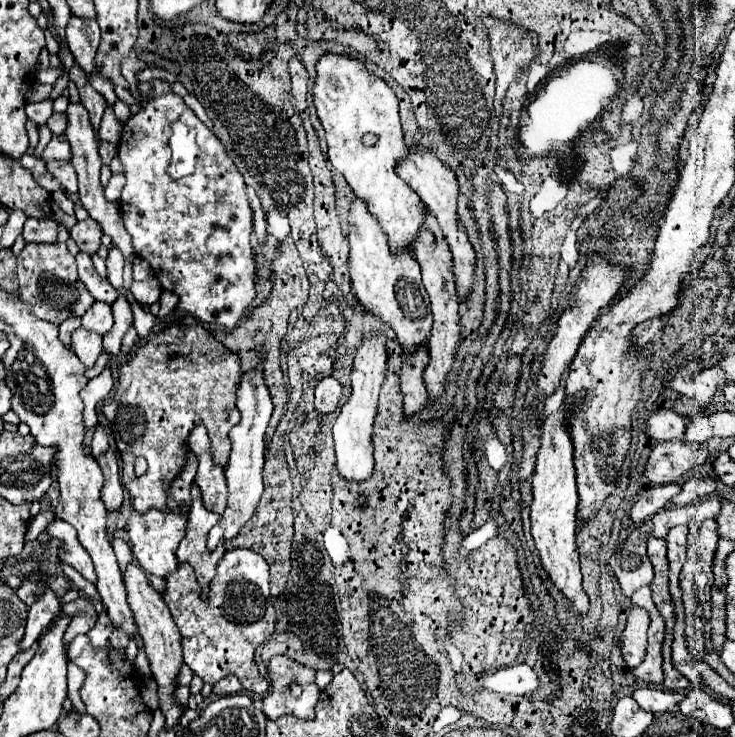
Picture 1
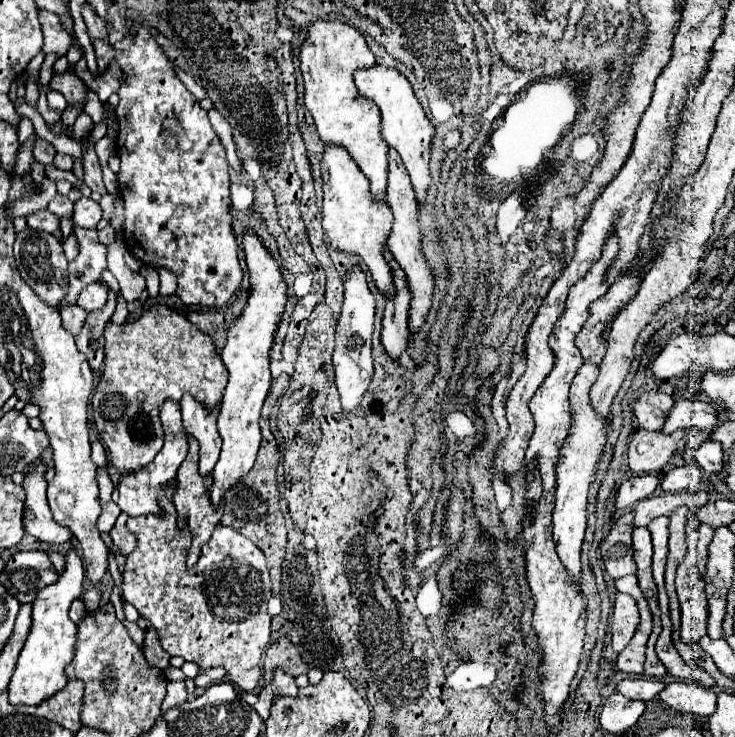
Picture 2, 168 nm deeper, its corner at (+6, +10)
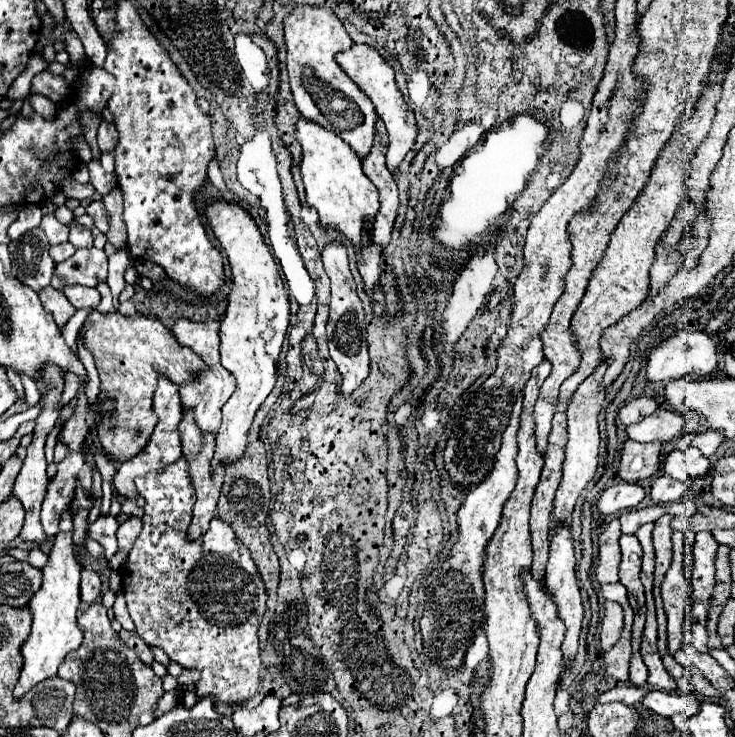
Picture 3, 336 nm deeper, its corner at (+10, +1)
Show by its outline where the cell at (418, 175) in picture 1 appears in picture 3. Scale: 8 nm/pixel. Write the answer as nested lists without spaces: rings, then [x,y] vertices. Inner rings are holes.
[[[355,43],[349,47],[349,51],[337,53],[335,61],[341,65],[341,69],[361,87],[361,91],[367,93],[367,97],[371,99],[371,103],[375,105],[375,111],[381,115],[381,119],[385,121],[387,133],[389,133],[389,145],[387,145],[387,167],[389,171],[395,171],[399,167],[399,163],[403,161],[403,157],[407,155],[407,151],[415,145],[415,137],[417,137],[417,125],[415,125],[415,115],[409,109],[409,105],[403,101],[403,95],[395,83],[395,73],[393,67],[389,65],[389,61],[385,57],[381,57],[371,45],[365,43]]]

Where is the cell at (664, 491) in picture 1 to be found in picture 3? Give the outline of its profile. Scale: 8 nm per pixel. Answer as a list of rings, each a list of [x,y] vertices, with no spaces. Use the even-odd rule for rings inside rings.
[[[617,483],[607,487],[599,499],[597,499],[597,509],[601,515],[613,515],[619,511],[629,511],[635,509],[645,497],[645,491],[637,483]]]

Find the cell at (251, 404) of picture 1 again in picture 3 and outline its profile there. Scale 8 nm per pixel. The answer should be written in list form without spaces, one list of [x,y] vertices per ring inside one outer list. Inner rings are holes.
[[[223,199],[207,201],[205,217],[231,267],[231,291],[227,295],[229,303],[219,329],[219,353],[221,365],[235,375],[237,389],[223,405],[223,421],[217,431],[215,447],[215,461],[227,465],[243,457],[253,417],[275,385],[279,353],[291,311],[277,263],[269,253],[253,217],[241,205]]]

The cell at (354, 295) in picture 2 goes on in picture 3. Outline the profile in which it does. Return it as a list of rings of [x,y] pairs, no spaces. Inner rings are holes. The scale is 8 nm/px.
[[[331,243],[323,249],[321,261],[325,267],[325,273],[331,281],[331,311],[329,311],[329,323],[327,323],[327,343],[331,359],[337,363],[343,385],[341,393],[351,395],[353,389],[357,389],[363,379],[369,373],[369,351],[367,351],[367,325],[365,325],[365,313],[363,303],[357,295],[357,285],[353,281],[353,275],[349,271],[347,263],[347,251],[343,243]]]

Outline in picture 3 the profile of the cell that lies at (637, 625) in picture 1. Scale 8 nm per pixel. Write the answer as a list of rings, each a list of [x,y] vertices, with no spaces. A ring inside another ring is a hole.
[[[605,601],[601,631],[599,631],[603,651],[609,651],[617,643],[621,629],[623,629],[623,609],[621,609],[621,605],[617,605],[613,601]]]

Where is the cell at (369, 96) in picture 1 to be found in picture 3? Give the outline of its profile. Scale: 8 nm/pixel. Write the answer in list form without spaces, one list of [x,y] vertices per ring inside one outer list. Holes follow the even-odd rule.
[[[297,5],[285,17],[283,27],[287,45],[289,85],[301,117],[317,121],[321,127],[337,133],[363,159],[373,145],[377,113],[369,97],[335,63],[335,53],[345,51],[349,49],[349,45],[353,45],[343,23],[329,7]]]

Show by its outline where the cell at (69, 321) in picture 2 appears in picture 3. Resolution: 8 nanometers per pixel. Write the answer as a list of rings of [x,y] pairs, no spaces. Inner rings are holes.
[[[53,287],[41,289],[39,299],[41,299],[43,307],[53,315],[53,319],[55,319],[55,323],[57,323],[59,327],[65,327],[65,323],[67,323],[67,321],[71,319],[71,315],[75,313],[75,307],[67,301],[67,297],[65,297],[61,291],[53,289]]]

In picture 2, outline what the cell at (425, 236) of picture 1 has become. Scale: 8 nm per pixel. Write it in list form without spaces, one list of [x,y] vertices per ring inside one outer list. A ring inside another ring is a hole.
[[[391,148],[389,150],[389,188],[387,188],[387,200],[389,206],[393,210],[395,222],[393,222],[393,230],[391,236],[387,240],[387,248],[393,254],[393,258],[397,260],[397,264],[403,268],[405,276],[407,276],[407,286],[411,290],[411,310],[409,310],[409,330],[415,336],[423,324],[425,318],[431,310],[433,304],[433,292],[435,292],[435,274],[423,254],[421,248],[421,228],[419,228],[419,204],[415,200],[415,192],[413,192],[413,184],[409,180],[409,174],[405,172],[405,166],[401,164],[401,158],[397,156],[397,152]]]

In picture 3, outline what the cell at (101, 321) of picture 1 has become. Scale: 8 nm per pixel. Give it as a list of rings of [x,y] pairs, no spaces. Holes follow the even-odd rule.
[[[67,285],[63,289],[63,293],[75,309],[83,309],[83,307],[95,309],[101,299],[99,291],[95,287],[83,287],[83,285]]]

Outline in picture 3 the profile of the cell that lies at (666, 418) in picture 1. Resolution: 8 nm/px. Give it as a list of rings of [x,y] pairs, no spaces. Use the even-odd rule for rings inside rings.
[[[641,395],[641,397],[629,401],[627,405],[623,405],[623,407],[619,409],[619,421],[621,421],[623,425],[631,425],[631,423],[641,421],[641,417],[651,415],[655,409],[657,409],[657,401],[651,399],[651,397]]]

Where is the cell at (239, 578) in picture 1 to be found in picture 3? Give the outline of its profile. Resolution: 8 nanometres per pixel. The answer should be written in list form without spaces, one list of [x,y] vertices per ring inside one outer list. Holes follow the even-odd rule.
[[[181,455],[173,465],[137,477],[135,487],[139,495],[147,501],[143,515],[143,529],[137,537],[133,549],[129,551],[127,563],[123,567],[123,591],[129,615],[137,627],[139,637],[147,645],[161,647],[169,659],[177,661],[185,669],[199,669],[201,677],[197,681],[197,697],[213,697],[225,703],[243,703],[257,693],[259,687],[259,637],[257,629],[265,613],[265,585],[257,571],[251,553],[237,539],[227,521],[215,517],[209,529],[195,541],[187,539],[187,523],[195,504],[195,491],[189,483],[187,461]],[[191,593],[197,595],[197,603]]]

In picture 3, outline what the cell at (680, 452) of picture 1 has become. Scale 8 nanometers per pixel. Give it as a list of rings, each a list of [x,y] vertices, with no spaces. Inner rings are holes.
[[[625,441],[621,449],[619,477],[627,483],[647,479],[659,471],[659,457],[661,457],[661,441],[653,443]]]

